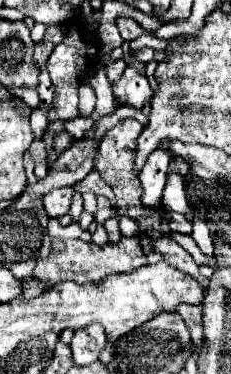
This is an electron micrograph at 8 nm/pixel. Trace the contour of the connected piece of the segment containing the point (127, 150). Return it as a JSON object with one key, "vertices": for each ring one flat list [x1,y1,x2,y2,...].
{"vertices":[[126,118,126,120,120,120,114,128,110,128,106,132,106,136,102,138,100,142,100,148,98,148,98,162,96,162,96,168,102,176,102,180,112,186,114,194,116,194,116,200,118,200,118,210,124,210,124,212,118,212,118,214,126,214,134,220,142,218,142,216,148,216,152,214,150,208,144,208,142,202,140,202,140,194,142,194,142,186,140,186,140,180,136,176,136,170,134,170,134,158,136,158,136,140,142,132,142,124,134,118]]}

